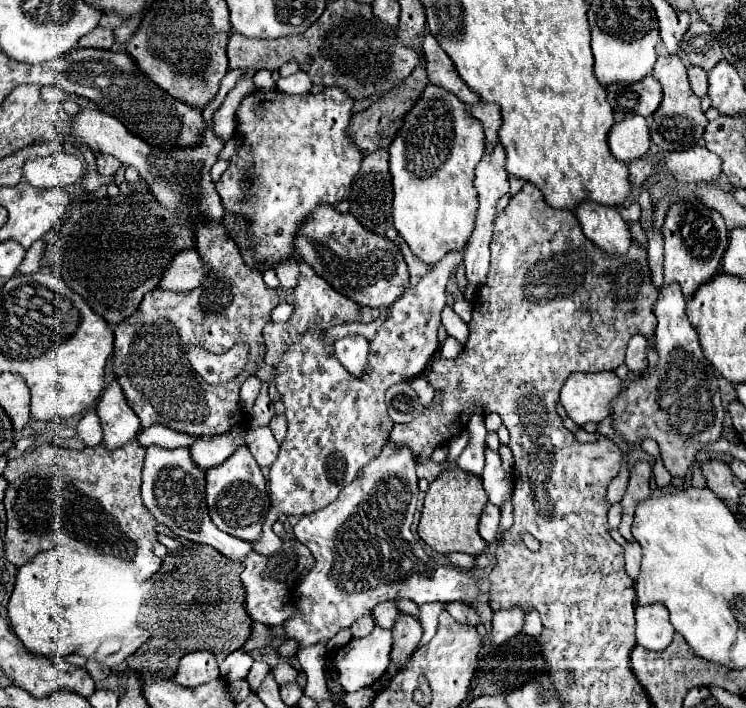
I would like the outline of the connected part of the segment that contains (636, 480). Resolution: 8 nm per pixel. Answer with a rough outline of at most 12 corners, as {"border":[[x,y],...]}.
{"border":[[653,462],[631,466],[627,492],[621,500],[619,532],[633,540],[631,522],[637,502],[651,492]]}

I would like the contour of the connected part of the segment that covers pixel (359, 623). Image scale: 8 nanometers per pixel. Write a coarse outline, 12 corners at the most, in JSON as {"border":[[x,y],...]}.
{"border":[[361,616],[351,626],[353,638],[367,636],[375,628],[371,616]]}

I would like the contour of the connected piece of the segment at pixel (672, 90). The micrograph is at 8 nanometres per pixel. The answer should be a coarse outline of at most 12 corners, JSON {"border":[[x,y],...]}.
{"border":[[661,56],[663,86],[651,140],[665,152],[695,146],[707,118],[679,56]]}

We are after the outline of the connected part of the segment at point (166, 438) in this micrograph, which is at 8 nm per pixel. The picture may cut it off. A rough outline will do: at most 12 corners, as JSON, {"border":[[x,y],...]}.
{"border":[[149,426],[137,434],[143,448],[165,450],[189,446],[195,438],[165,426]]}

